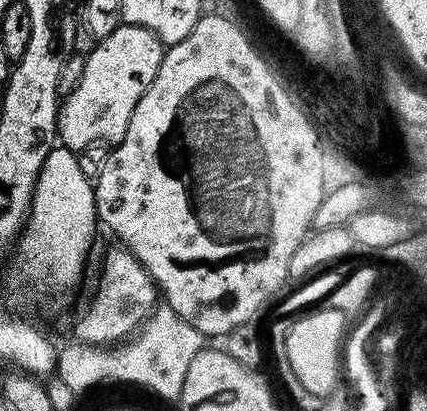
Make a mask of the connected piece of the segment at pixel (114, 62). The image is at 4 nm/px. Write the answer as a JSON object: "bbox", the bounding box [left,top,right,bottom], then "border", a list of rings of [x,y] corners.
{"bbox":[57,24,164,151],"border":[[[120,24],[104,38],[94,43],[91,55],[83,59],[83,69],[75,86],[58,107],[57,138],[66,149],[83,151],[95,143],[118,144],[125,136],[133,108],[153,84],[157,68],[163,59],[164,43],[151,30]]]}

